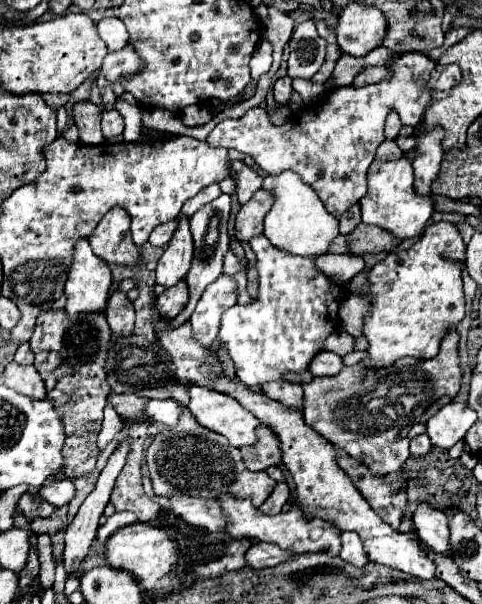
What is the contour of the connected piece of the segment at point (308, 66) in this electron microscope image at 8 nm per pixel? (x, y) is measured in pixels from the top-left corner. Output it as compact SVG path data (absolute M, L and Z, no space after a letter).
M314 20L300 22L288 42L288 76L290 78L312 78L326 56L326 40L318 36Z

